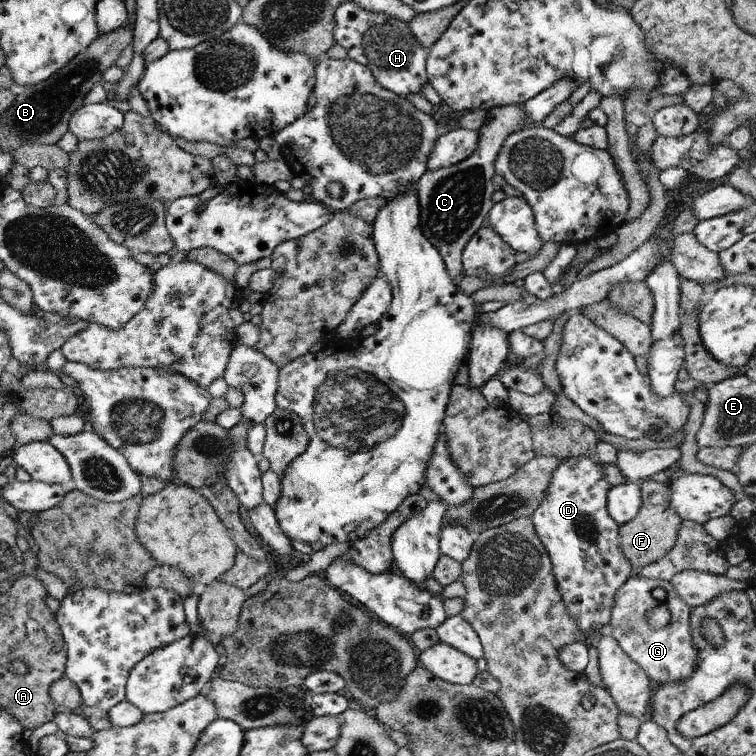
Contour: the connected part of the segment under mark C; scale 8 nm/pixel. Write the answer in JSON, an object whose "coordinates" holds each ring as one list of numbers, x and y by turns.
{"coordinates":[[519,104,493,107,487,110,486,124,477,130,477,148,465,160,439,170,427,170,415,184,419,206,419,226,427,242,437,250,449,278,455,281,462,274,461,253,477,229,485,225,486,215,493,202,491,178,493,162,505,138,523,125,523,110]]}

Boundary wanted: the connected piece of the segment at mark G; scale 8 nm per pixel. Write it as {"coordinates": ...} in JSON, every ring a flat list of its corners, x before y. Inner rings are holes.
{"coordinates":[[632,574,615,592,606,631,615,638,619,648,645,672,653,686,667,682,683,682,693,674,697,660,697,648,689,634,690,610,691,608,679,599,669,581,647,579],[661,602,667,606,669,622,663,628,651,628,645,622,645,612,659,606]]}

